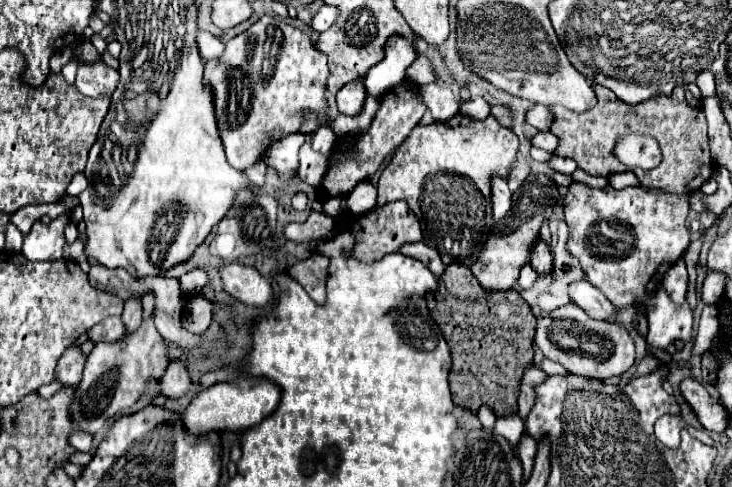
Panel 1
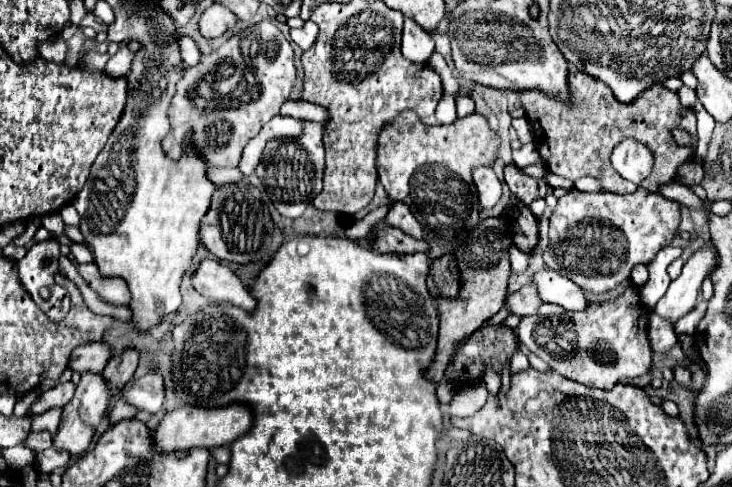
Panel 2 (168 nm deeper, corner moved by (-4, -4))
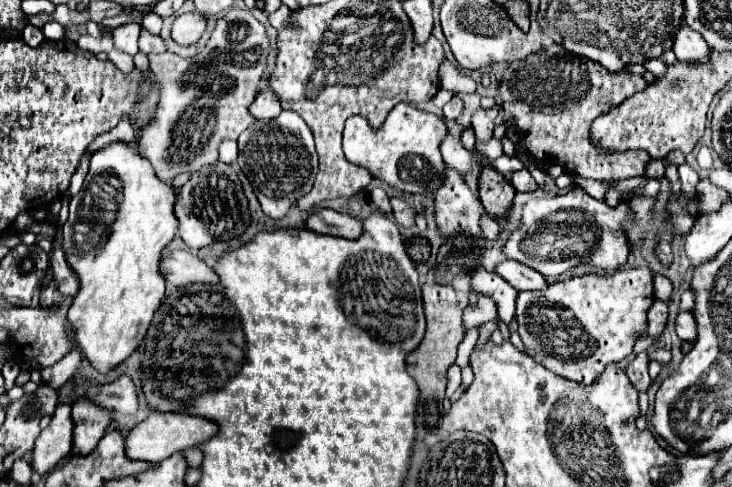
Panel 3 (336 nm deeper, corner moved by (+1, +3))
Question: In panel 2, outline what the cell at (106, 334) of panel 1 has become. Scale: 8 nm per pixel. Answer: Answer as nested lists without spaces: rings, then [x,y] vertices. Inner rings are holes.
[[[93,342],[93,344],[79,346],[71,354],[69,368],[79,374],[85,374],[85,372],[101,374],[107,362],[109,362],[109,346],[105,342]]]

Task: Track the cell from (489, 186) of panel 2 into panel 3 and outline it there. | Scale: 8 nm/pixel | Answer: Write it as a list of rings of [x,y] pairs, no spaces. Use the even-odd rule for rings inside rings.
[[[448,135],[442,141],[440,149],[442,149],[442,157],[444,157],[448,167],[456,169],[462,177],[466,177],[470,173],[470,169],[472,169],[472,153],[458,139]]]

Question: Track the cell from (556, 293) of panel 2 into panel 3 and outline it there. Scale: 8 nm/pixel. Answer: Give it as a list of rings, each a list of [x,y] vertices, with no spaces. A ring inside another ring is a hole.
[[[512,259],[496,265],[496,273],[504,277],[516,291],[546,289],[550,285],[542,273],[536,273],[534,269],[528,269],[528,265],[520,265],[518,261]]]

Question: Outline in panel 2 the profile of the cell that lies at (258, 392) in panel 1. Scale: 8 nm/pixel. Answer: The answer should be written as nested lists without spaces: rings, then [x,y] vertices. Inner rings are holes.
[[[185,404],[173,412],[167,412],[161,418],[159,426],[153,430],[153,450],[157,454],[171,454],[177,450],[227,446],[239,436],[249,432],[251,420],[253,420],[251,410],[241,404],[231,404],[229,408],[203,408],[203,406]]]

